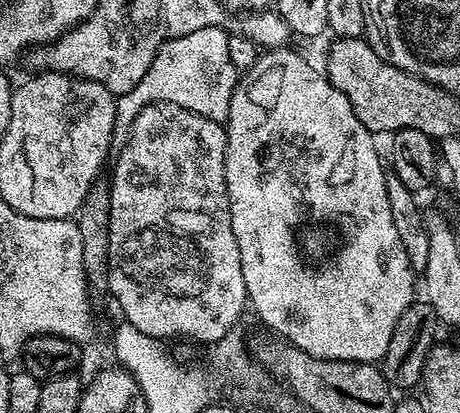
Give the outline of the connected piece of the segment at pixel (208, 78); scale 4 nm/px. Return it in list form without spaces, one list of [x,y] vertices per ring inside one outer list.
[[[219,26],[203,28],[199,32],[164,42],[151,68],[147,68],[147,76],[143,76],[143,80],[139,80],[139,84],[135,84],[131,92],[117,98],[112,153],[118,155],[123,152],[135,124],[135,116],[139,116],[143,108],[156,102],[179,104],[179,108],[207,116],[207,120],[224,123],[229,116],[231,96],[239,81],[239,71],[235,64],[231,64],[231,52],[227,52],[228,43],[229,34]]]

